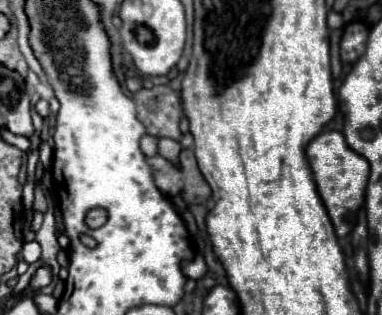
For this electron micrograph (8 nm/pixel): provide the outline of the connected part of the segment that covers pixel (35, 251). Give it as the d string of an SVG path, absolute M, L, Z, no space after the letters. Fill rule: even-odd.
M27 241L23 245L23 251L21 253L23 253L23 259L27 263L33 263L33 261L37 261L41 257L41 245L37 241Z

